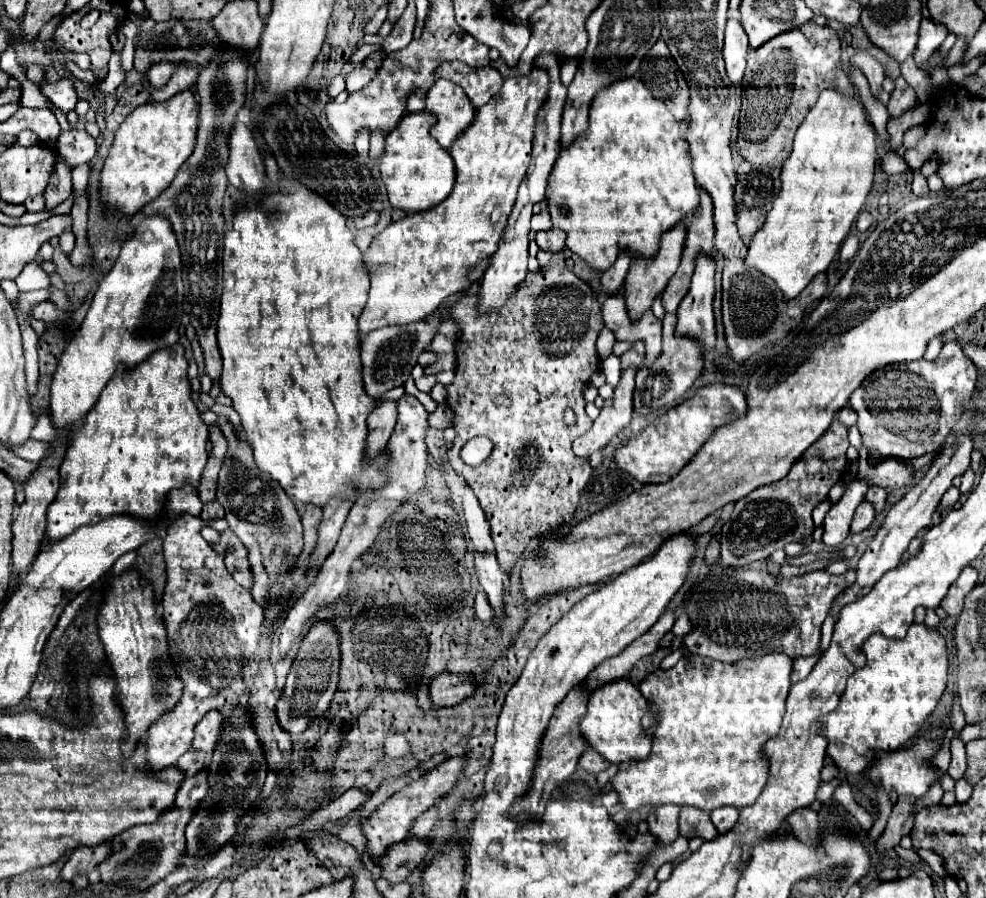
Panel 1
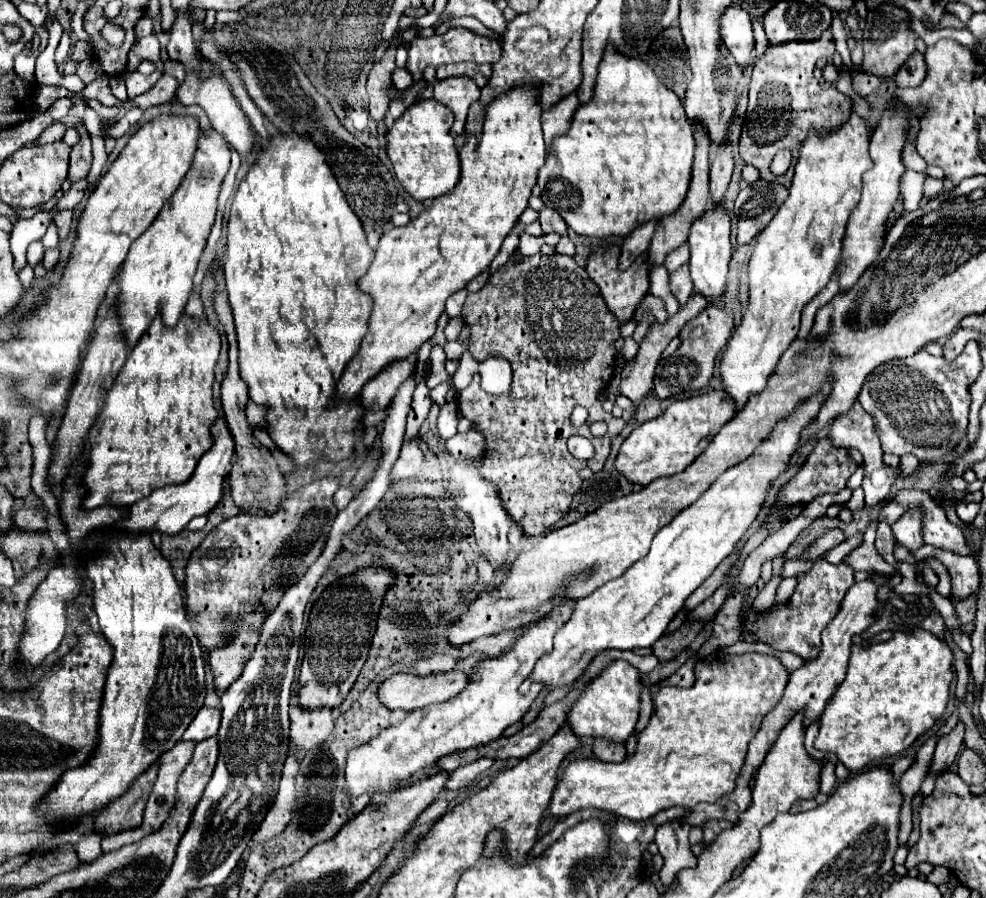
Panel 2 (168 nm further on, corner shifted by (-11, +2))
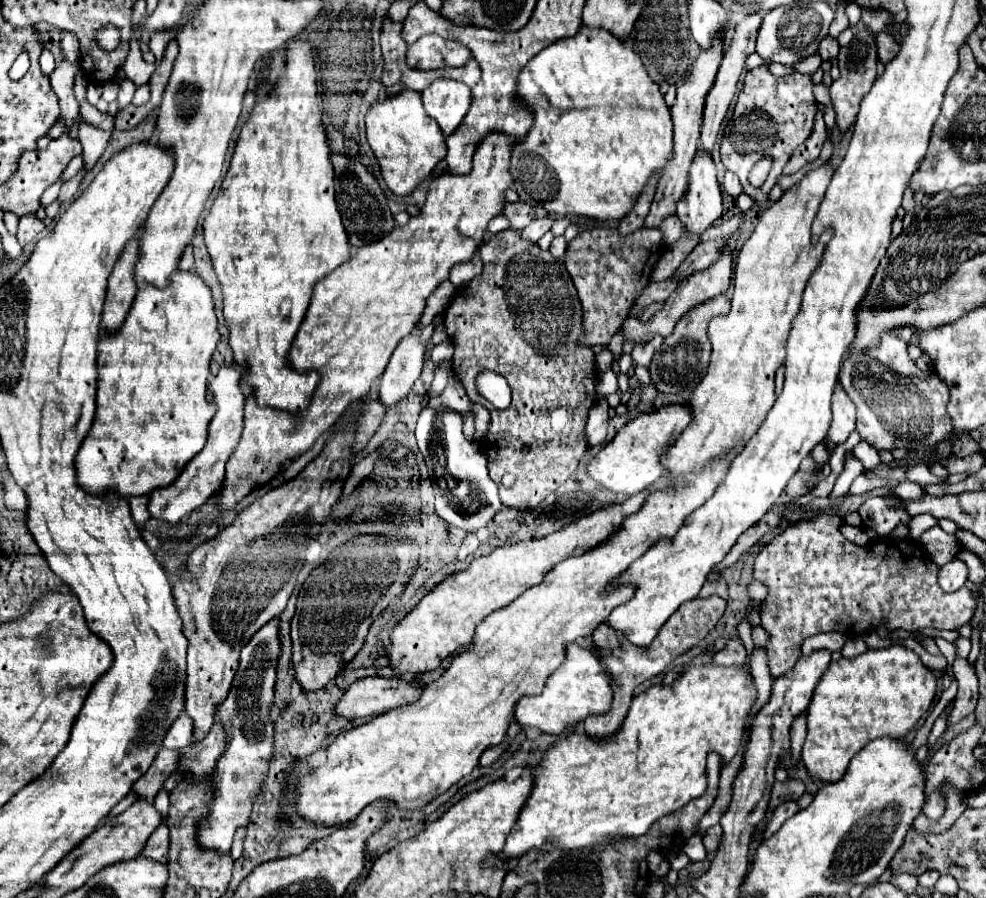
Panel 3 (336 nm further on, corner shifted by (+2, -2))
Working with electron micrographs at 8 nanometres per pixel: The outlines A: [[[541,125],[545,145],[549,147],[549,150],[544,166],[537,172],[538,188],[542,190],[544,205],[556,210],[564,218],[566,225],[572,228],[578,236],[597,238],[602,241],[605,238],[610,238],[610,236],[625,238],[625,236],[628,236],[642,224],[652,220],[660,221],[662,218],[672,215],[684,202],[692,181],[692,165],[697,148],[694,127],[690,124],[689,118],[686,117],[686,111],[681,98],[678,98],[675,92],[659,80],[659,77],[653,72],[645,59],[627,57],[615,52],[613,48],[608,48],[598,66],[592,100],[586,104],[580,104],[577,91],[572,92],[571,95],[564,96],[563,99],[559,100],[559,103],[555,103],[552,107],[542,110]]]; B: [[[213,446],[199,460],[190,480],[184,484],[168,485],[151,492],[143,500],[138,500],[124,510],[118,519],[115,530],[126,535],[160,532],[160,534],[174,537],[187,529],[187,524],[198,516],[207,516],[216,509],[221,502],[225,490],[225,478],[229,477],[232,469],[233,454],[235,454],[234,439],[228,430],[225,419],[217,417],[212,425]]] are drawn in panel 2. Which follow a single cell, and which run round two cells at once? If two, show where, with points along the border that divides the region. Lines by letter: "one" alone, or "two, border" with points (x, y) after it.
A: two, border (581, 104), (575, 110), (567, 130), (562, 135), (556, 136), (549, 147)
B: one

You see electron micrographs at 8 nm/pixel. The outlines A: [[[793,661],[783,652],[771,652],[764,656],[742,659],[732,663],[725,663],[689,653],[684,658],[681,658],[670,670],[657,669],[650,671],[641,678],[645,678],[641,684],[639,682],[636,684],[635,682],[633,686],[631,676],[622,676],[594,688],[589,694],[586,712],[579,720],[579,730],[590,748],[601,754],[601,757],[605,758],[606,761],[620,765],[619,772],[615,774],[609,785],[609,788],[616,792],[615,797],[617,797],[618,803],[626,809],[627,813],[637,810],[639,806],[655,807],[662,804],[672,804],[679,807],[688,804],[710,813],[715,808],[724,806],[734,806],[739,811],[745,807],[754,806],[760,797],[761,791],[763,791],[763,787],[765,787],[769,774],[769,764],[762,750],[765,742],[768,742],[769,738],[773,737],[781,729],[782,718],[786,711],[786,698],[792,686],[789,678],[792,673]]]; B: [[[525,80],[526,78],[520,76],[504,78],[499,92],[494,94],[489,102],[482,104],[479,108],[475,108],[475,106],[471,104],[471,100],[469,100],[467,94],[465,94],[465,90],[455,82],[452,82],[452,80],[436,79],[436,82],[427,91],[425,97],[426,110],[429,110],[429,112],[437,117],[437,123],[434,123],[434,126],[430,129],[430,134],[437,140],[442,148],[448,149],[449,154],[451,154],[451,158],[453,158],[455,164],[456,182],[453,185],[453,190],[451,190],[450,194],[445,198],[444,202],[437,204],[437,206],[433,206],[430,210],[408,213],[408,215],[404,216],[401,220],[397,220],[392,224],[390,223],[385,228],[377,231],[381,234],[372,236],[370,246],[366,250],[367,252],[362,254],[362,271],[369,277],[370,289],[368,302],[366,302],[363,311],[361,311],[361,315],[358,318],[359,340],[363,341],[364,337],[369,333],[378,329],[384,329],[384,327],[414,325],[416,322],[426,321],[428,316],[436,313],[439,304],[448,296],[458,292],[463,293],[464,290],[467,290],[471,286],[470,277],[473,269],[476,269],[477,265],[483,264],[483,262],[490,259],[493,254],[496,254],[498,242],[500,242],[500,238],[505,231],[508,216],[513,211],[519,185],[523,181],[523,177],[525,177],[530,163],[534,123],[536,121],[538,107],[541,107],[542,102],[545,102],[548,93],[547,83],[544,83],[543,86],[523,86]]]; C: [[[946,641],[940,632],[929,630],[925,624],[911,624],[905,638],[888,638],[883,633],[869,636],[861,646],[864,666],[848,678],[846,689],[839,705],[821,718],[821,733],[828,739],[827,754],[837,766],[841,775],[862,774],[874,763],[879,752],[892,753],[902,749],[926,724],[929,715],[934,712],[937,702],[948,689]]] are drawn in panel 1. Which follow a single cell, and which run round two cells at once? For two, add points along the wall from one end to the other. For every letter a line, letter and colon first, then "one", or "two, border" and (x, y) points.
A: two, border (637, 684), (647, 703), (640, 725), (651, 731), (649, 752), (641, 759), (620, 766)
B: two, border (476, 108), (473, 119), (456, 136), (448, 148)
C: one

